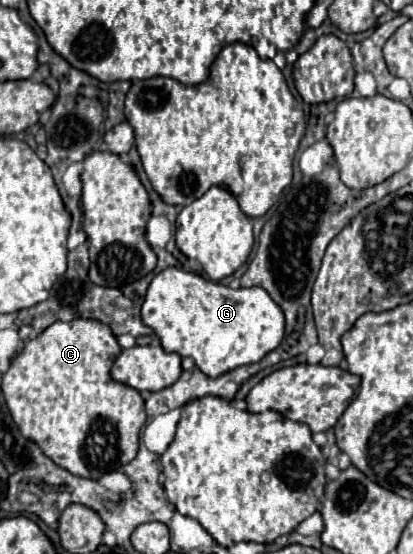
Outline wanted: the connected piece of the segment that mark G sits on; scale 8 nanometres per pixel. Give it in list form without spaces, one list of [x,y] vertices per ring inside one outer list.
[[[165,268],[151,280],[141,308],[141,316],[143,322],[155,330],[165,352],[175,352],[179,356],[195,358],[197,368],[211,378],[217,378],[243,364],[259,362],[267,352],[275,350],[281,344],[285,334],[283,310],[273,302],[269,292],[263,290],[261,286],[233,290],[225,284],[205,280],[203,276],[181,268]]]

